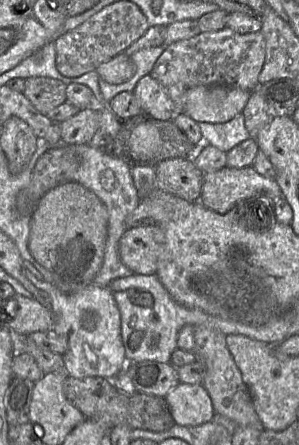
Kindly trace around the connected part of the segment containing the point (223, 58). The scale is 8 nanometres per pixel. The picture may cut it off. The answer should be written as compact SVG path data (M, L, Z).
M226 26L168 45L149 75L167 90L176 105L176 113L183 113L183 96L195 86L226 85L246 91L255 90L259 85L258 76L264 60L265 40L260 31L240 34Z

